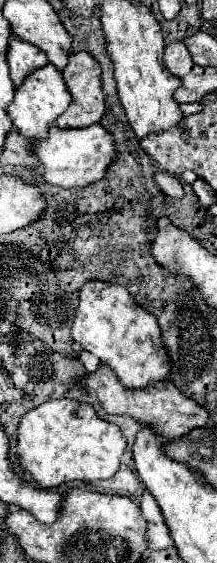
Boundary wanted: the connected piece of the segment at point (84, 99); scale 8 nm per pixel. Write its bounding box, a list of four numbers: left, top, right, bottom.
[54,52,104,128]

